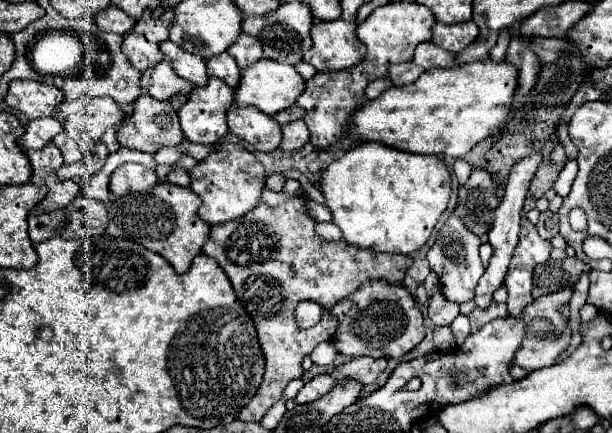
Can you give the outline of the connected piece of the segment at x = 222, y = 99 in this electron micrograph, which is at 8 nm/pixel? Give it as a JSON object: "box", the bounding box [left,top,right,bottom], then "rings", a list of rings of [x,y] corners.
{"box":[179,77,233,145],"rings":[[[211,77],[205,87],[197,87],[179,109],[181,131],[185,139],[201,145],[219,143],[229,127],[225,123],[227,107],[233,103],[233,89],[221,79]]]}

